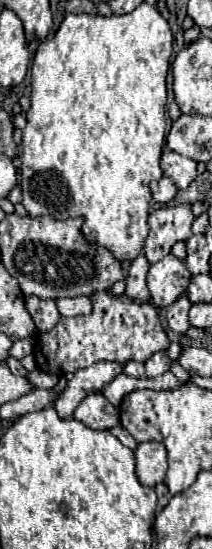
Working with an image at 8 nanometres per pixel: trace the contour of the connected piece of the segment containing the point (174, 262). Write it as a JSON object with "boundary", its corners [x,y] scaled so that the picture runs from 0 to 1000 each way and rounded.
{"boundary":[[[792,463],[708,485],[689,517],[708,528],[708,550],[736,561],[792,561],[840,539],[877,532],[896,517],[896,495],[858,474]]]}

